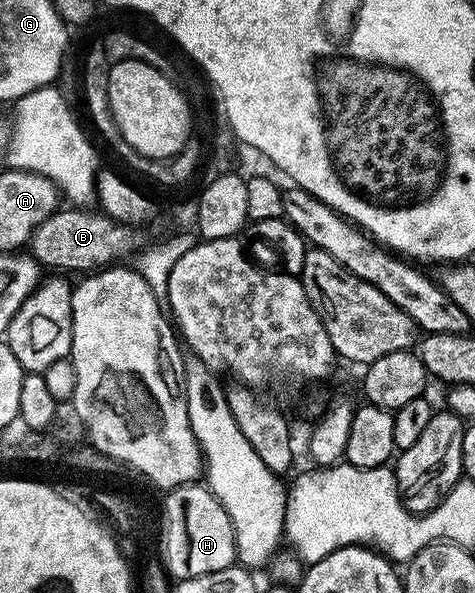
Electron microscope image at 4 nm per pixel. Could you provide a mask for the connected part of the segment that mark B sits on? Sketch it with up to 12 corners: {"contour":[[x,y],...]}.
{"contour":[[77,206],[51,213],[27,245],[38,265],[100,270],[126,225]]}

